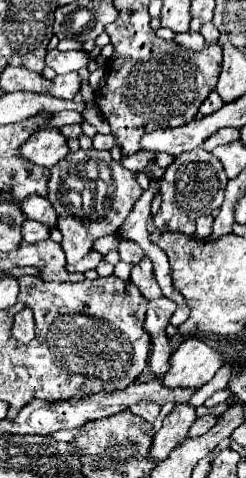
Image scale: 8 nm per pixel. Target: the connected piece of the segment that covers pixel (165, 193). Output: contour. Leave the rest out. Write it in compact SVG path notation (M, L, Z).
M202 147L178 155L176 161L166 169L164 177L160 179L162 207L160 207L160 213L154 217L154 225L160 231L174 231L174 233L180 231L180 233L192 235L194 221L200 215L210 215L214 209L222 205L226 183L228 183L228 177L222 169L222 163L218 161L218 157L204 151Z

